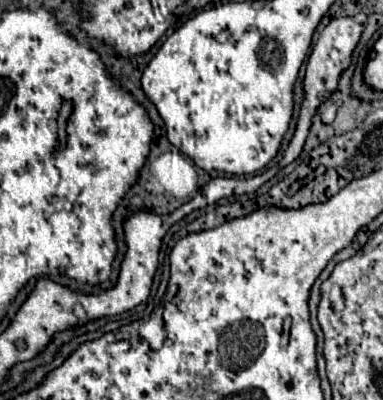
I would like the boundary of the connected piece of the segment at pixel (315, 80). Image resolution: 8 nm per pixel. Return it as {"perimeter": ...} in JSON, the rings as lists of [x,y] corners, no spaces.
{"perimeter":[[[333,18],[329,22],[329,26],[319,34],[319,40],[317,44],[313,46],[311,54],[309,54],[309,60],[307,60],[307,72],[305,72],[305,78],[303,78],[303,90],[305,90],[305,96],[303,96],[303,104],[301,104],[301,114],[299,114],[299,120],[297,120],[297,128],[295,128],[295,134],[289,142],[289,146],[285,148],[283,152],[283,158],[277,166],[269,168],[265,172],[265,182],[269,178],[273,178],[283,166],[291,164],[303,150],[303,144],[307,140],[307,134],[309,134],[309,126],[311,126],[311,118],[315,114],[315,110],[319,108],[321,102],[327,100],[327,96],[331,92],[337,90],[337,82],[339,82],[339,76],[341,72],[349,66],[349,60],[351,60],[351,52],[353,48],[357,46],[359,42],[359,36],[361,36],[361,24],[357,24],[353,18]]]}

